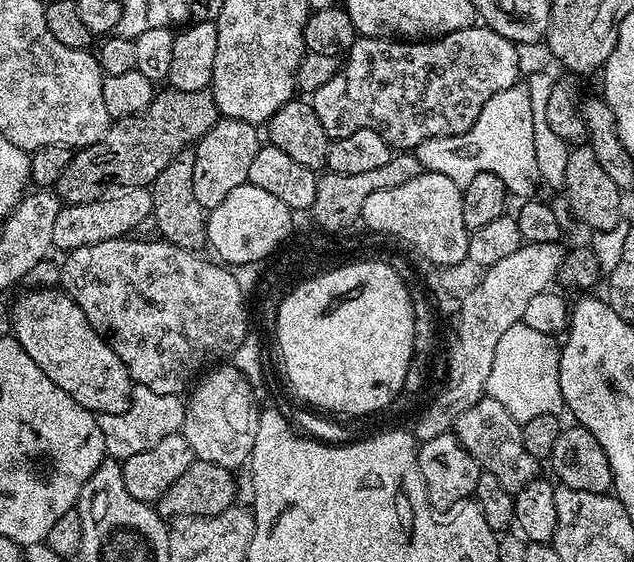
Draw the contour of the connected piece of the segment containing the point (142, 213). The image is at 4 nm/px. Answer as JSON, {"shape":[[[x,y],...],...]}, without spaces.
{"shape":[[[128,186],[127,188],[109,188],[100,198],[83,204],[67,204],[56,214],[56,223],[52,226],[54,248],[71,252],[80,246],[92,246],[96,242],[120,240],[131,235],[133,228],[151,219],[154,210],[154,193],[149,187]]]}

